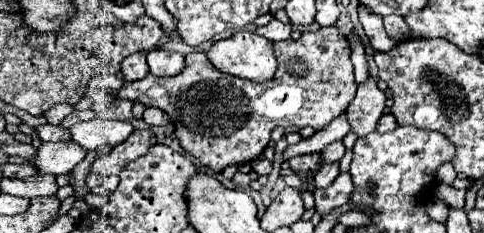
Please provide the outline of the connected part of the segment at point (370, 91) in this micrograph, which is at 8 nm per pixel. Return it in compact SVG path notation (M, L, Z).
M369 78L357 88L357 96L347 108L347 118L351 124L351 130L357 136L367 136L375 130L383 108L385 108L385 94L377 88L375 80Z

